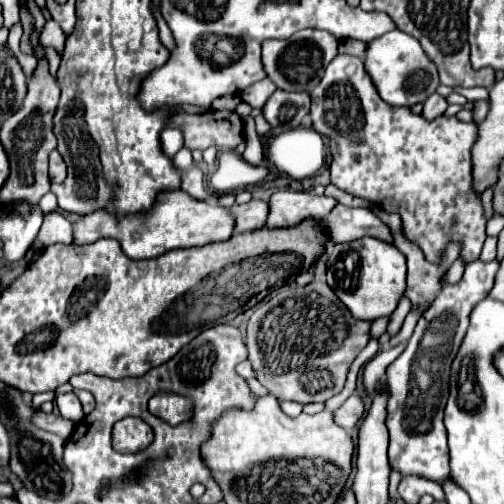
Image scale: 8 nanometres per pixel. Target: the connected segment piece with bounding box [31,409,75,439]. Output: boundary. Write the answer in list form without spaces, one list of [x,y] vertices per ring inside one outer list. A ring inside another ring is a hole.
[[[37,409],[31,417],[31,423],[43,431],[49,431],[49,433],[55,433],[63,439],[67,439],[73,429],[75,429],[75,423],[73,421],[67,421],[65,417],[61,417],[59,413],[43,413],[41,409]]]

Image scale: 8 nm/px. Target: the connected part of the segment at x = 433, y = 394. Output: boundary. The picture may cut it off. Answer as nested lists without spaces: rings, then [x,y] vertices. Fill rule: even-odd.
[[[473,261],[465,267],[461,283],[443,287],[433,305],[419,319],[407,349],[387,367],[387,429],[389,463],[403,475],[415,473],[441,483],[449,475],[447,431],[443,411],[449,397],[449,367],[469,327],[469,313],[493,287],[499,261]]]

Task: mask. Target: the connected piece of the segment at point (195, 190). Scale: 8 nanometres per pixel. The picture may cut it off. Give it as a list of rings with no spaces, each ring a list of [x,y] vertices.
[[[189,169],[183,173],[183,185],[181,185],[183,191],[187,191],[191,197],[195,199],[211,199],[211,197],[219,197],[215,193],[209,193],[205,189],[205,179],[203,179],[203,173],[199,169]]]

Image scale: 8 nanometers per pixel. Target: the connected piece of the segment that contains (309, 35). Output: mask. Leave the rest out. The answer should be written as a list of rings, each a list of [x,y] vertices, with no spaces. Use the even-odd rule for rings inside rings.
[[[301,29],[289,39],[267,39],[263,41],[263,67],[267,77],[283,91],[311,91],[323,77],[325,67],[337,55],[335,37],[321,29]]]

